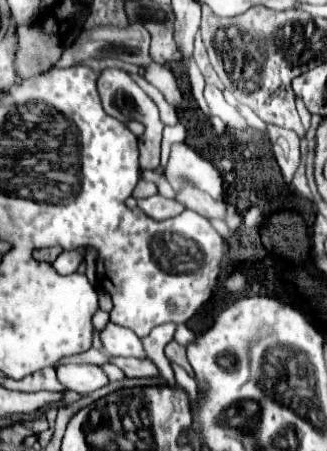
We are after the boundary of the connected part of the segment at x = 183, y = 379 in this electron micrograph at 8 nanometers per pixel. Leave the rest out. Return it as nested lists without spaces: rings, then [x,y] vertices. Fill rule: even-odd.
[[[171,363],[174,371],[176,382],[189,394],[190,407],[195,405],[197,401],[197,383],[196,380],[190,377],[183,368],[179,367],[175,363]]]

